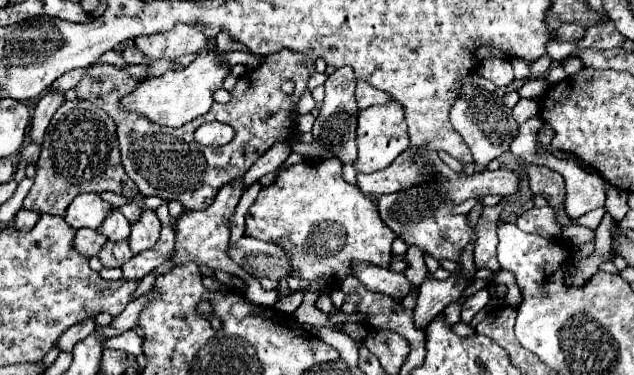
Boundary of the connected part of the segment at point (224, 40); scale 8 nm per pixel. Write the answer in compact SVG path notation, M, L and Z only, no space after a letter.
M221 31L216 37L216 47L220 51L244 51L250 53L250 50L245 45L237 45L225 32Z

